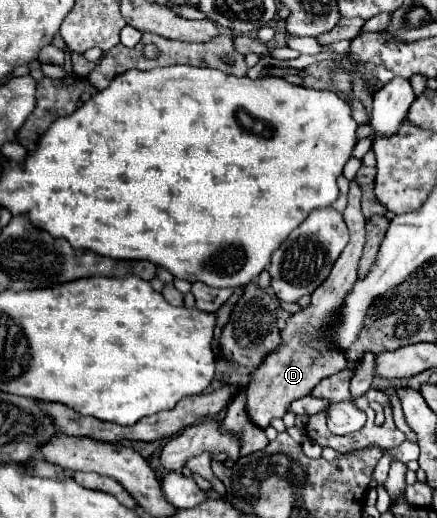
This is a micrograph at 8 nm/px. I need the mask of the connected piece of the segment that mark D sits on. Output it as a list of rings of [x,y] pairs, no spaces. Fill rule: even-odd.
[[[355,179],[351,181],[349,203],[347,203],[347,209],[343,211],[343,219],[349,227],[351,237],[349,237],[347,247],[335,261],[331,275],[327,277],[323,285],[315,289],[315,293],[311,295],[311,305],[287,319],[287,325],[281,331],[281,345],[267,355],[267,359],[257,367],[257,371],[253,373],[247,385],[247,413],[251,421],[263,429],[269,425],[273,417],[283,417],[291,401],[309,395],[311,389],[321,379],[335,375],[337,371],[345,367],[355,369],[355,363],[349,363],[341,351],[317,349],[317,347],[327,347],[323,341],[323,325],[331,321],[333,313],[343,303],[345,293],[351,289],[353,281],[357,279],[357,263],[359,263],[359,257],[365,245],[365,217],[361,211],[361,187],[357,187]]]

